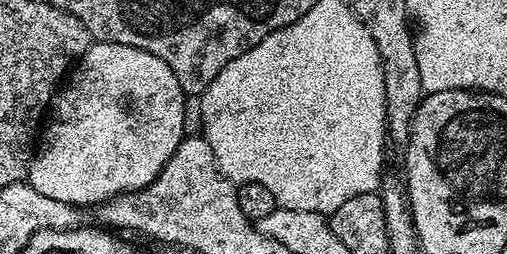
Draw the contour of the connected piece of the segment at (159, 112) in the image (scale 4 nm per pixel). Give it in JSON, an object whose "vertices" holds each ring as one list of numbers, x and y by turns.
{"vertices":[[94,40,89,48,85,50,84,55,72,66,67,80,58,88,51,102,51,108,47,113,47,124,40,134,39,144,36,146,33,160,29,163,27,184,35,191,39,191,39,195,47,195,47,199,59,199,59,203,67,203,78,207,97,205,100,201,107,200,106,202,108,202,126,191,144,189,146,185,151,184,157,178,159,171,175,151,175,147,179,145,182,137,186,136,185,101,187,101,187,94,179,87,179,79,175,79,175,71,171,71,171,67,167,67,167,63,163,63,163,59,135,47,127,47,110,41]]}

